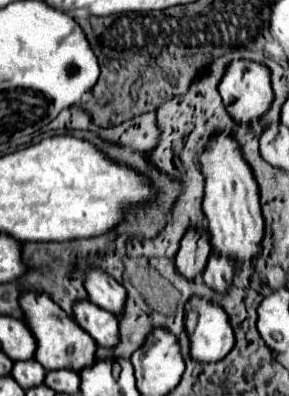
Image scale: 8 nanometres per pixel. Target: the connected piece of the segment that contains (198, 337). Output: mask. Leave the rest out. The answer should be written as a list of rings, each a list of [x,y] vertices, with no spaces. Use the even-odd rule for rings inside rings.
[[[192,298],[188,302],[188,312],[198,312],[198,322],[190,334],[190,354],[198,362],[218,362],[222,360],[236,344],[232,326],[226,312],[210,302]]]

